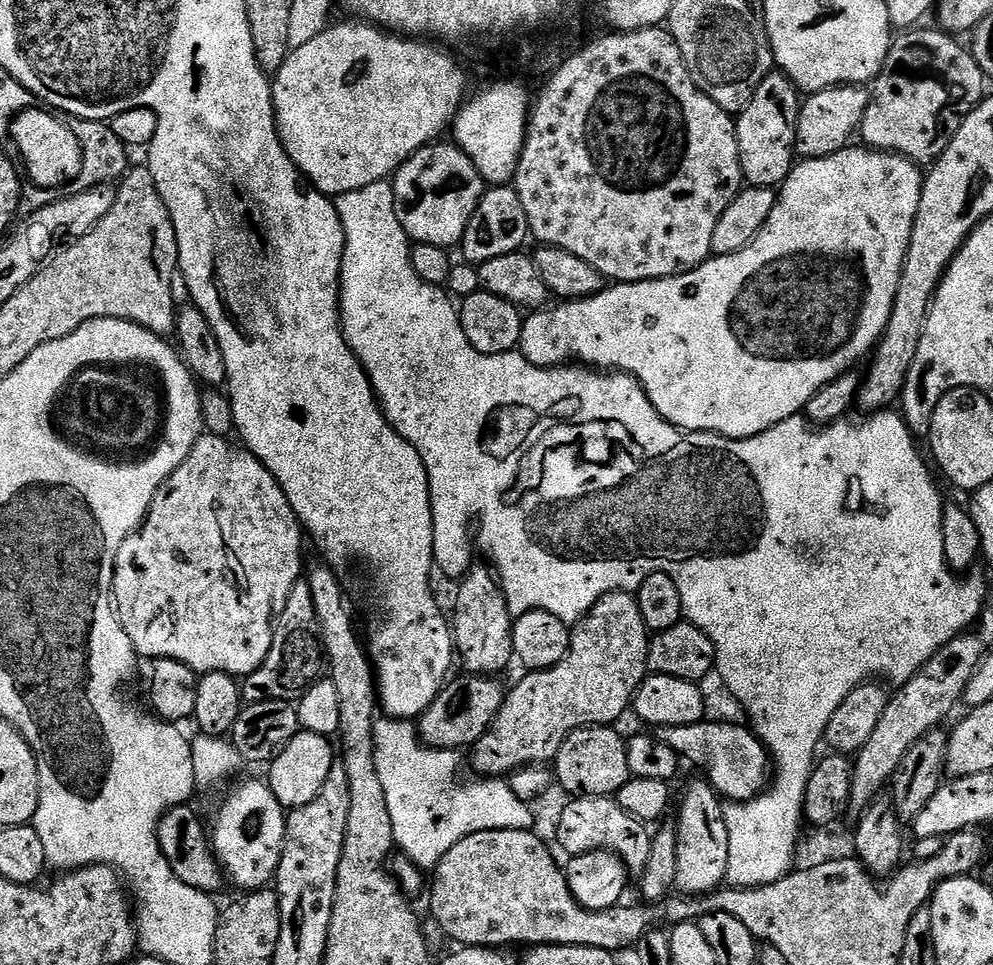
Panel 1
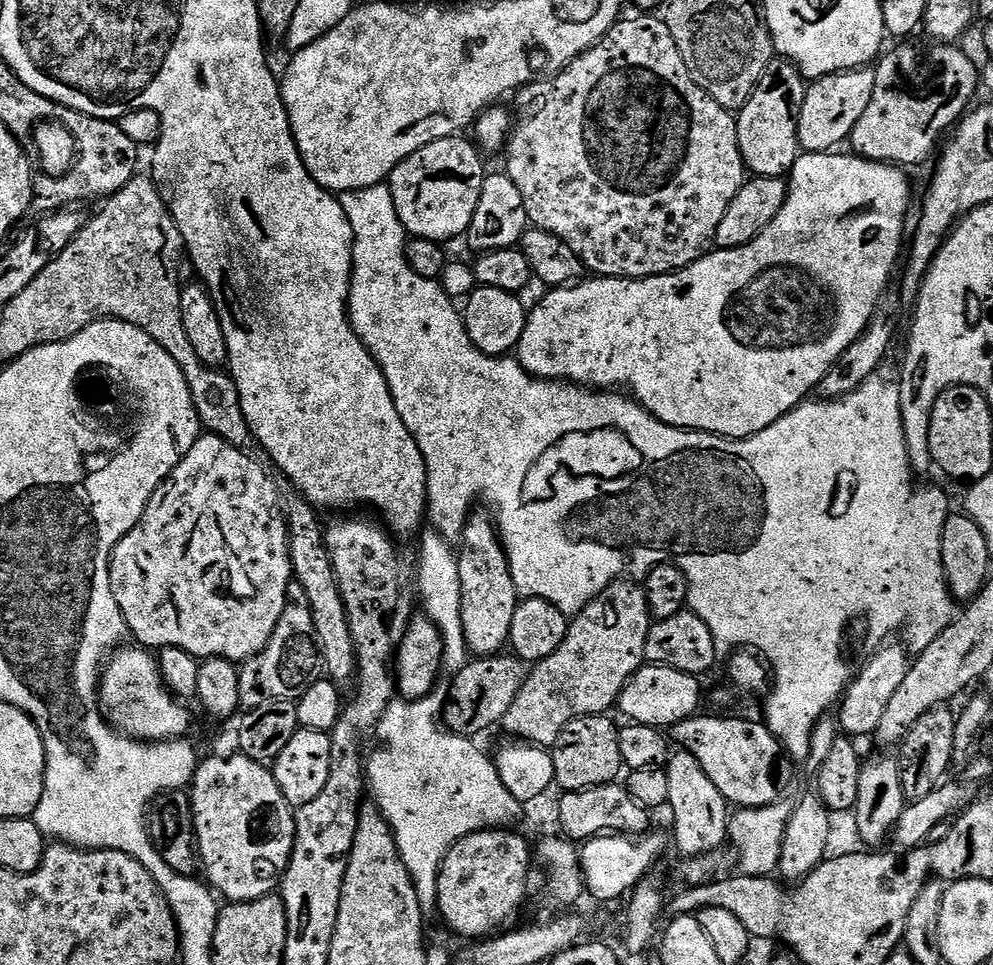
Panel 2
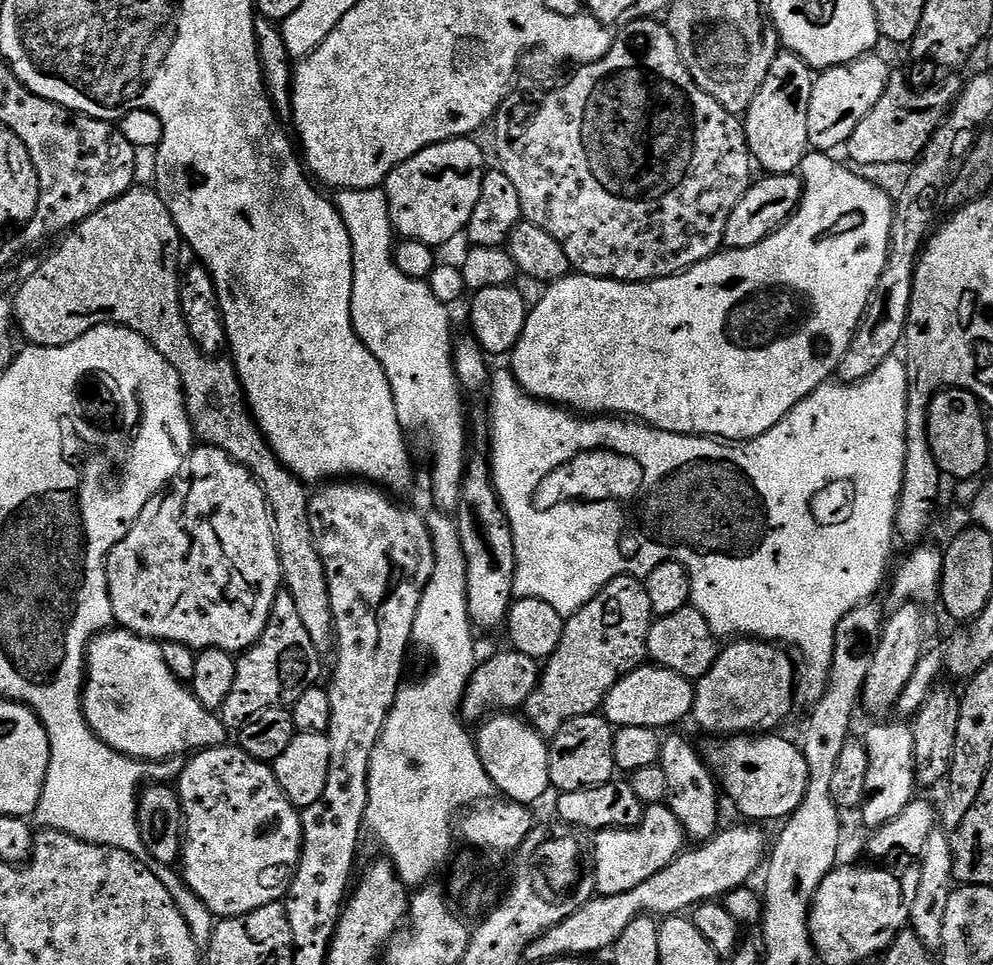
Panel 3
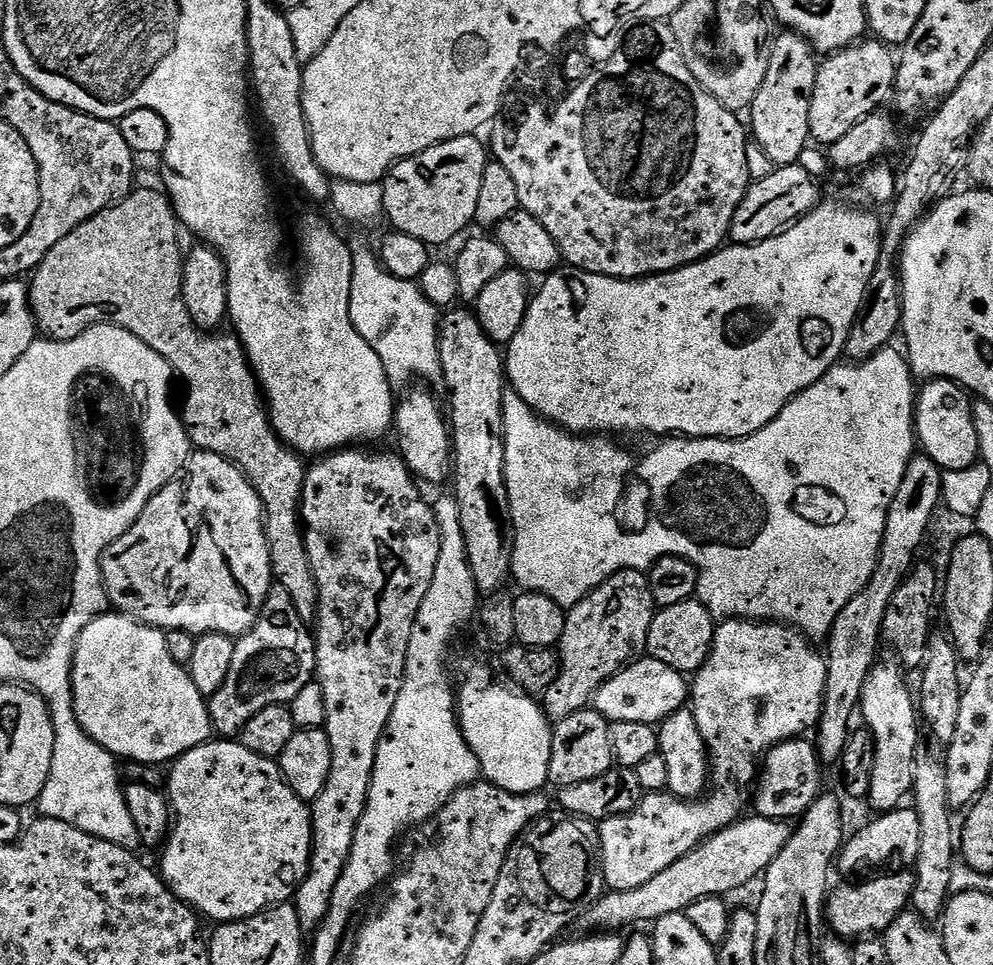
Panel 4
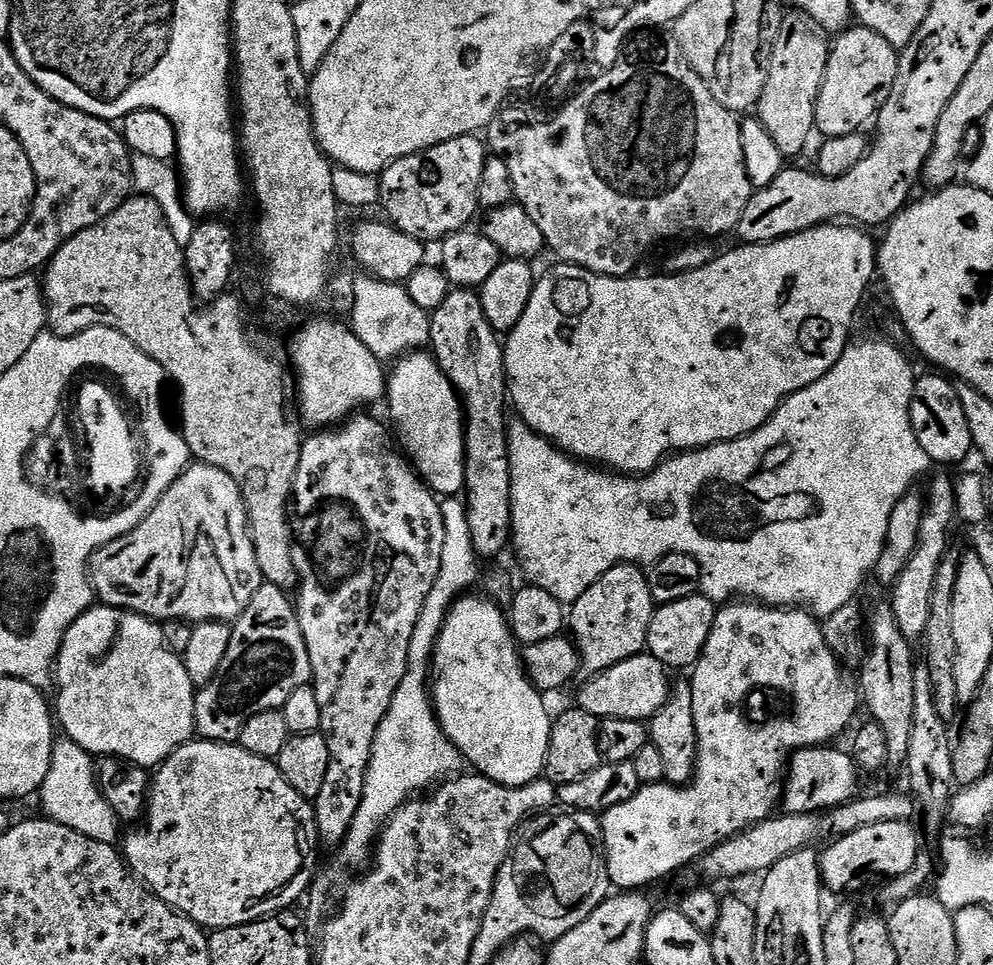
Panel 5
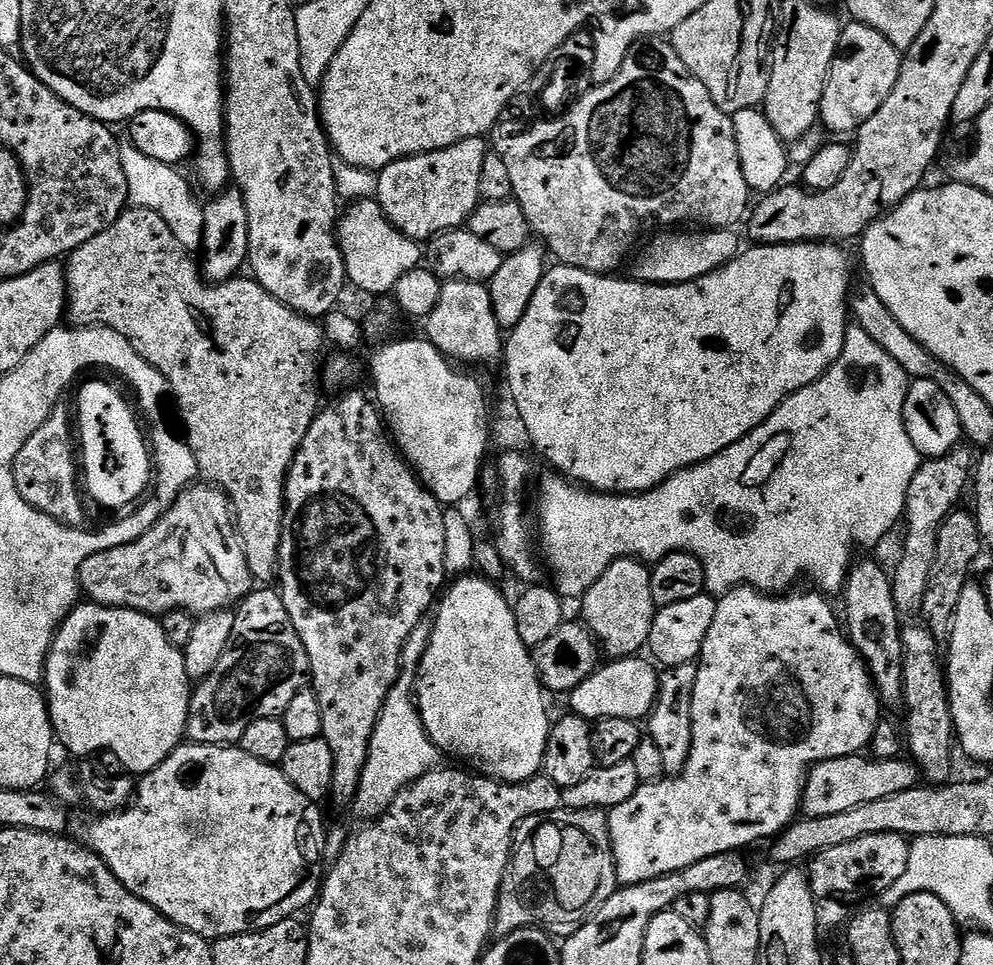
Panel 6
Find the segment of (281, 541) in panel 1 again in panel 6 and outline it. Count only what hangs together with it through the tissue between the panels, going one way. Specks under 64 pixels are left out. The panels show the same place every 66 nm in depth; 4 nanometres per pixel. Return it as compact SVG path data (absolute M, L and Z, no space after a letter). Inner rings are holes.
M196 482L180 493L179 498L170 506L170 510L166 510L163 516L156 521L154 527L146 530L146 534L142 534L137 540L129 544L119 544L113 548L90 554L86 558L86 562L82 562L80 567L80 587L83 595L91 603L108 604L112 608L134 608L139 612L147 612L149 614L167 614L181 610L187 610L193 614L203 614L205 612L219 612L229 606L239 605L240 601L249 592L253 591L254 578L250 574L250 566L246 566L246 550L240 541L240 533L236 531L234 513L227 496L224 495L219 487L213 486L211 483Z

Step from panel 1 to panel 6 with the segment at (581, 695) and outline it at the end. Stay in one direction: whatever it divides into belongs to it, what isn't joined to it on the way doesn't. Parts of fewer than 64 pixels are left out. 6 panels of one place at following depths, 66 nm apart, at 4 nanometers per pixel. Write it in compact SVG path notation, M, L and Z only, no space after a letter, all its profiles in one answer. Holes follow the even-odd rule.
M621 558L609 566L606 574L602 574L582 598L583 623L596 637L605 657L632 658L645 651L650 626L658 611L651 582L652 568L647 563L636 558Z

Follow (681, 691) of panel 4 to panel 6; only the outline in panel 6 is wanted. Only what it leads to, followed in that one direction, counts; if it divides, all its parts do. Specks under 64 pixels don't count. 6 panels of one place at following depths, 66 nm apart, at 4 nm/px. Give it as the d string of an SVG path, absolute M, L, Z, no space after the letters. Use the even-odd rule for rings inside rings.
M616 658L608 662L608 665L605 663L597 667L590 678L583 680L570 693L571 711L589 722L616 717L643 721L656 705L656 696L660 692L661 673L655 663L640 659L644 658Z

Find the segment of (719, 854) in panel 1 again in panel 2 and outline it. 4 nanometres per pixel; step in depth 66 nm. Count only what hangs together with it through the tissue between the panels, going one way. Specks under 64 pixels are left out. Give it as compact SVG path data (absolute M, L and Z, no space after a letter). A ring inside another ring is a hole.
M683 750L669 755L666 771L670 778L670 798L667 811L672 811L672 836L681 857L710 856L719 853L720 847L729 839L728 821L730 805L718 786L706 778L706 770L698 766L698 758Z

